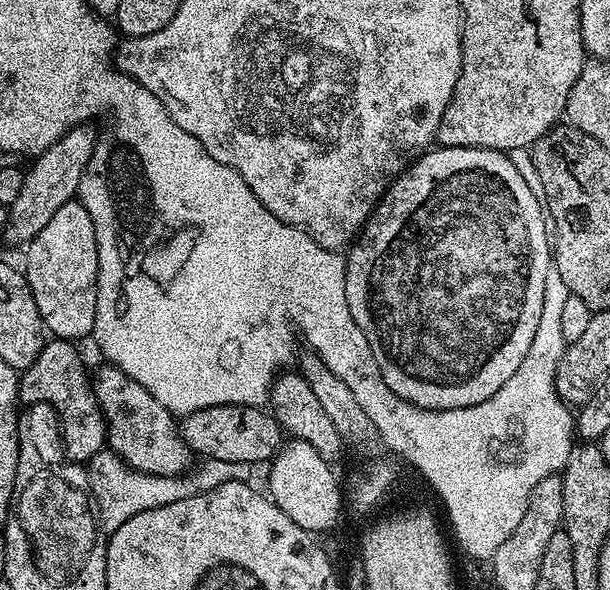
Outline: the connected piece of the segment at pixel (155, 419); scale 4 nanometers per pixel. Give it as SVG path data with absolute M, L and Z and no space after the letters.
M105 365L92 375L92 390L106 418L106 447L128 466L153 475L180 475L190 470L192 452L182 439L175 416L144 385L113 365Z

